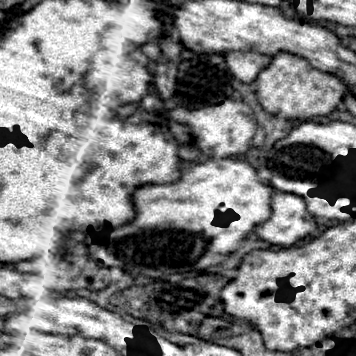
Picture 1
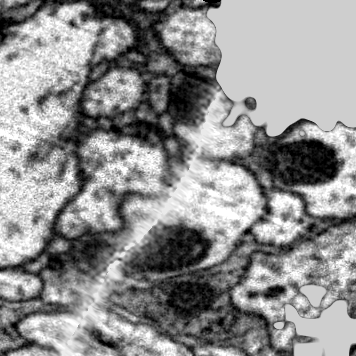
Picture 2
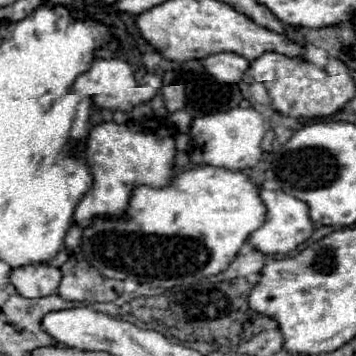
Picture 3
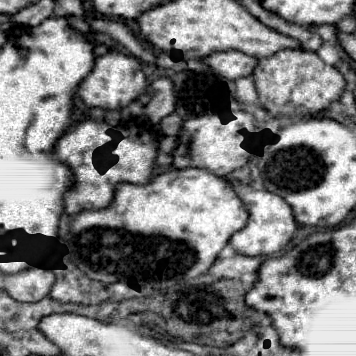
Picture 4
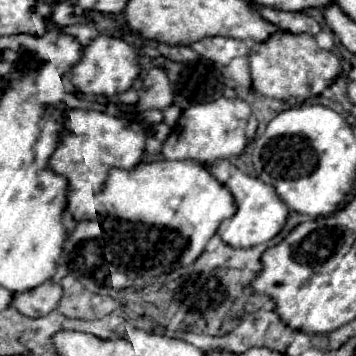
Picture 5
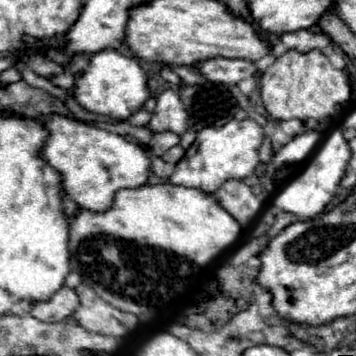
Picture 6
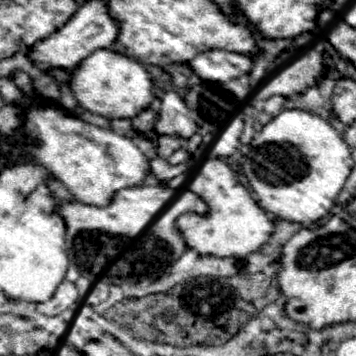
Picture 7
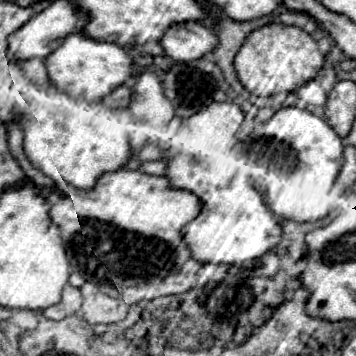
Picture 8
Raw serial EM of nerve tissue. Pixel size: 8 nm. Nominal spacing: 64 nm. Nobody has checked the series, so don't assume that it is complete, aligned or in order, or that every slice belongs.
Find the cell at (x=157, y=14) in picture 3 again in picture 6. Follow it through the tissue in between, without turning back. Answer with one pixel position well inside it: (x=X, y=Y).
(x=185, y=29)

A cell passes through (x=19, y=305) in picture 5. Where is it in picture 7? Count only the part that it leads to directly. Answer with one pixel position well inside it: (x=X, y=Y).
(x=66, y=295)

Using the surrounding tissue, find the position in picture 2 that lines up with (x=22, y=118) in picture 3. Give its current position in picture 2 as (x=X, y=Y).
(x=7, y=124)

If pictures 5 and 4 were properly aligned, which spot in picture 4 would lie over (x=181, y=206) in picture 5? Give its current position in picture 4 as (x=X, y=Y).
(x=185, y=218)

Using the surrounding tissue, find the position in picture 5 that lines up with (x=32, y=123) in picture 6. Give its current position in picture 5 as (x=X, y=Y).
(x=31, y=130)

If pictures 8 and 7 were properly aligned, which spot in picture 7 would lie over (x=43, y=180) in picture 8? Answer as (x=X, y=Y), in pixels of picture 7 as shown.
(x=43, y=176)

